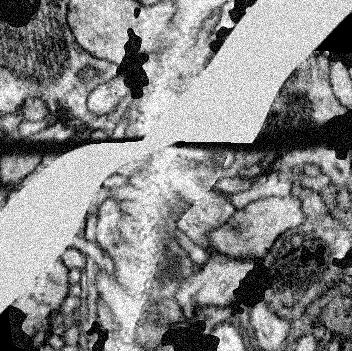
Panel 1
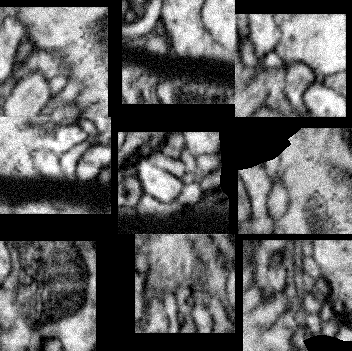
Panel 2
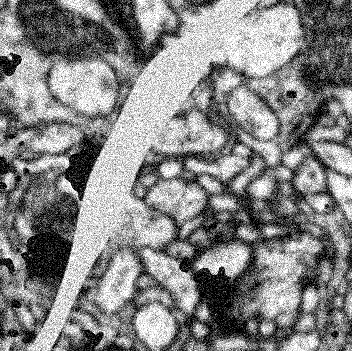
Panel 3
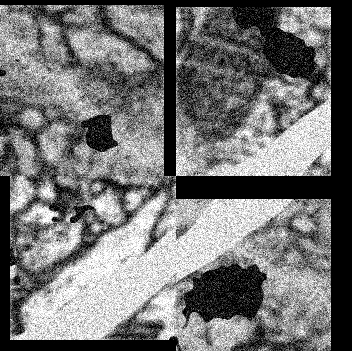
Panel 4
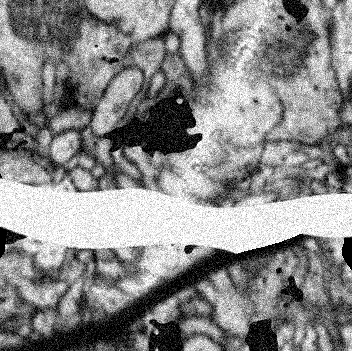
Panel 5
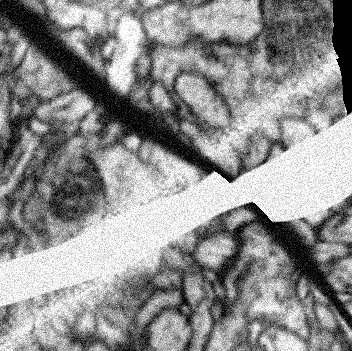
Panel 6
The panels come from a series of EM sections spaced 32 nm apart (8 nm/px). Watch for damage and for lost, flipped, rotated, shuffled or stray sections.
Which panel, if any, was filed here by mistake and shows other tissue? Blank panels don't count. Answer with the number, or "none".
4

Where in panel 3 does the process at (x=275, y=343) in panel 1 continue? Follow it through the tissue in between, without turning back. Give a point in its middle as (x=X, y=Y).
(x=118, y=285)

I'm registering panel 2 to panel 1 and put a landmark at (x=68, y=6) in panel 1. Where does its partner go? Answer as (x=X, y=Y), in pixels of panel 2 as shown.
(x=7, y=254)

